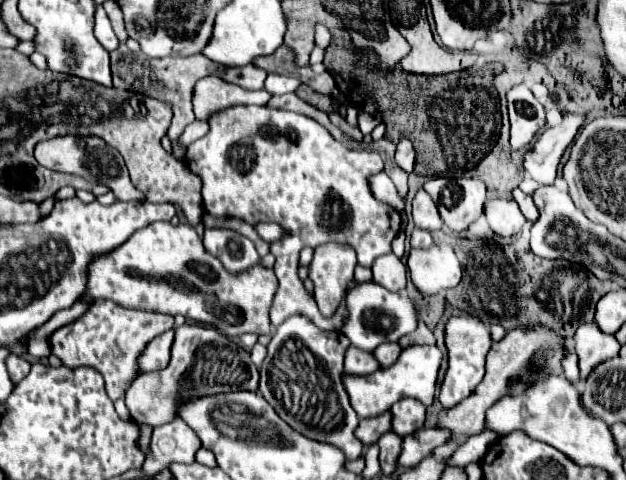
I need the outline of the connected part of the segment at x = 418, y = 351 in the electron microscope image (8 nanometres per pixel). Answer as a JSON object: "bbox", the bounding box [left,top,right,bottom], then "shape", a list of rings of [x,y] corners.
{"bbox":[344,346,442,418],"shape":[[[408,346],[402,348],[400,358],[388,368],[380,368],[368,376],[344,376],[344,386],[356,414],[360,418],[374,418],[390,410],[390,406],[402,398],[418,398],[424,406],[430,406],[434,402],[440,366],[442,352],[438,346]]]}

